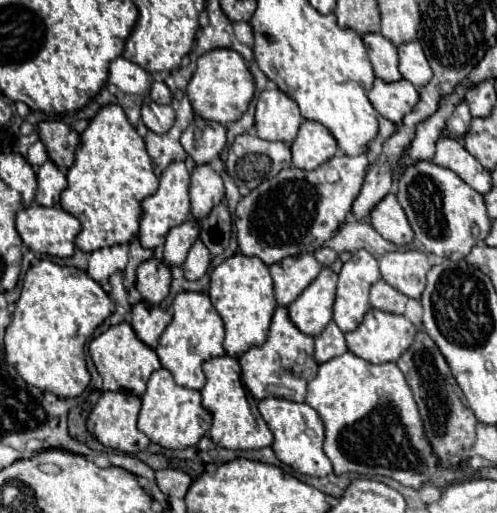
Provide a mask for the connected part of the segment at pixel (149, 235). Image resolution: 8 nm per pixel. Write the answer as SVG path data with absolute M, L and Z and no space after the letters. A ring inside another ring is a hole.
M175 161L163 171L163 175L159 179L159 189L153 195L149 195L141 203L141 207L143 207L143 217L139 219L141 247L145 247L145 249L163 247L169 229L173 229L175 225L181 225L191 215L189 213L191 211L191 205L189 205L189 171L185 169L183 161Z

